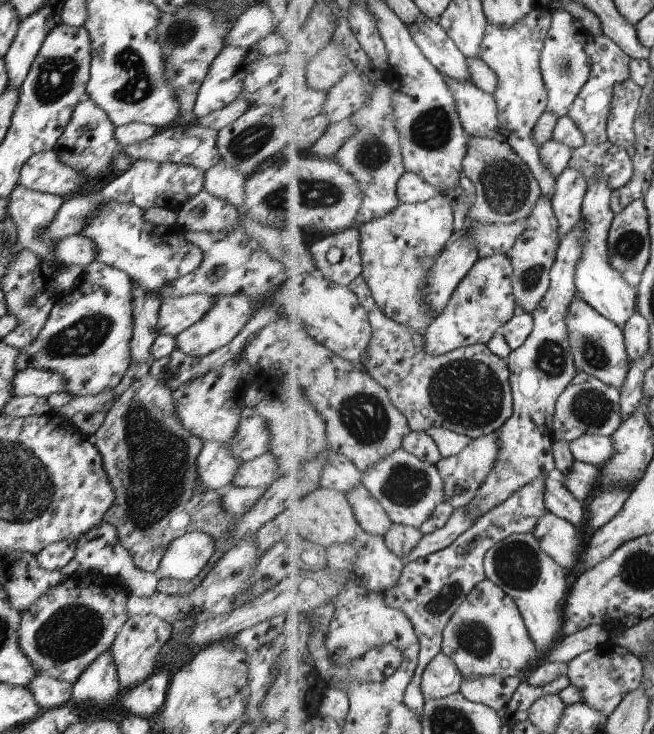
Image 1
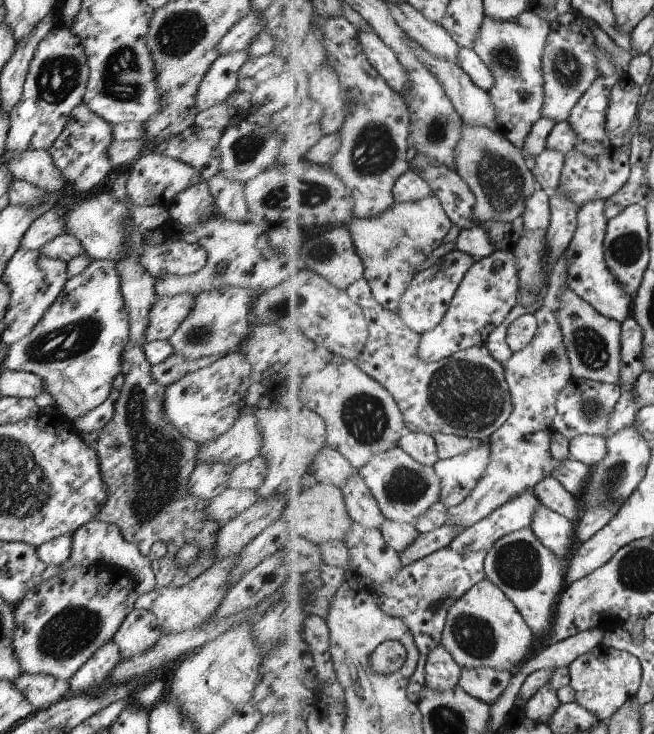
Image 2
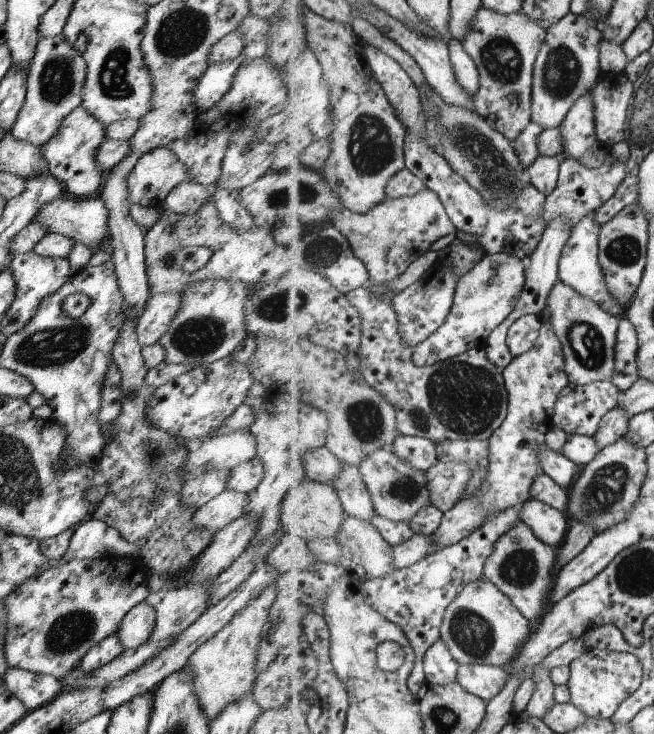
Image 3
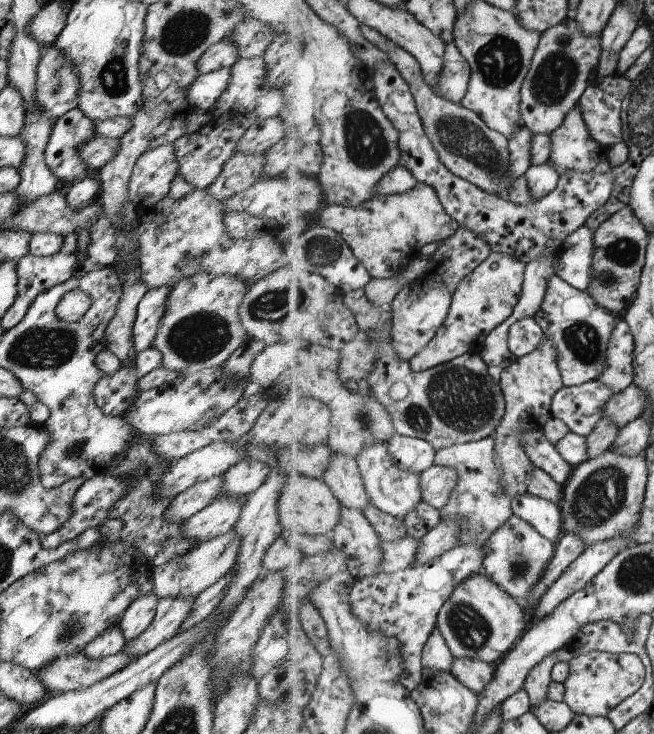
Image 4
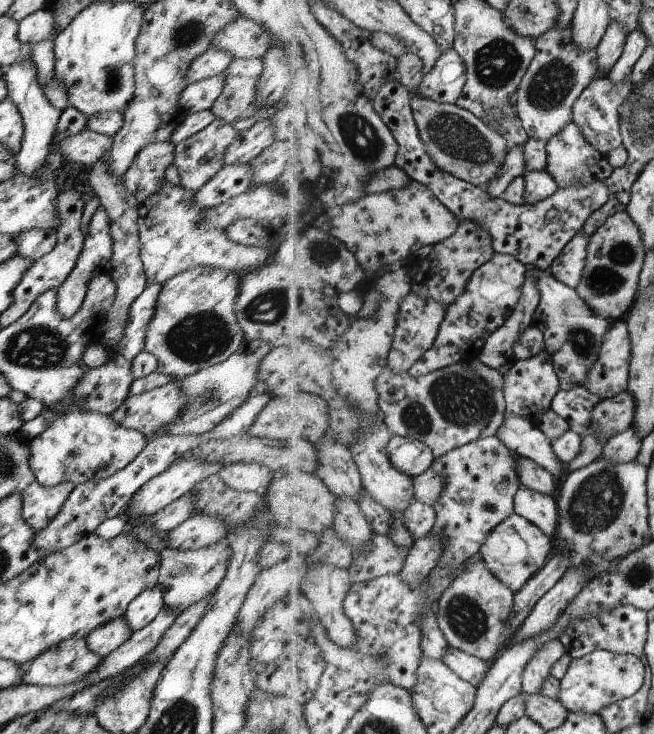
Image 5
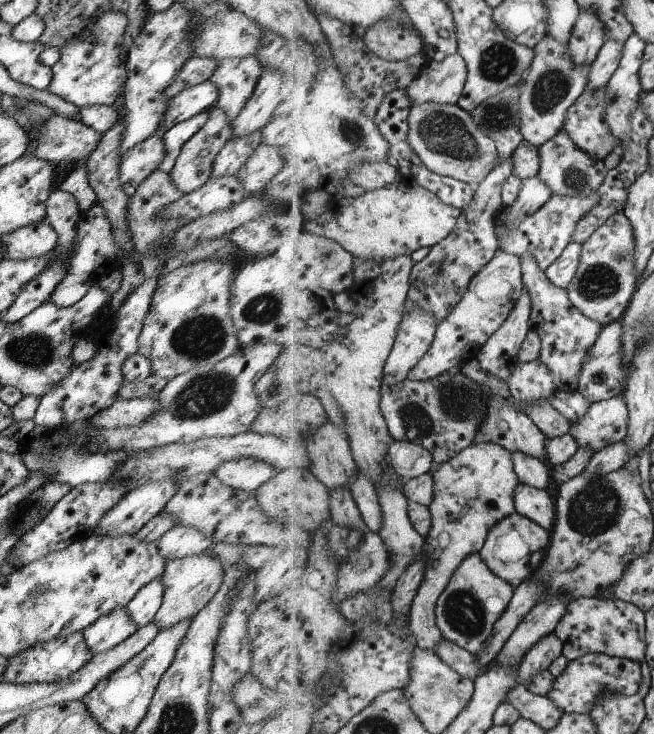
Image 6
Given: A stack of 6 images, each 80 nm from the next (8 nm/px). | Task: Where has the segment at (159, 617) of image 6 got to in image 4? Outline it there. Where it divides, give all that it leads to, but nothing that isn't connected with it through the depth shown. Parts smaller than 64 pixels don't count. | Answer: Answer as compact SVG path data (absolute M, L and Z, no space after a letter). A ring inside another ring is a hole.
M233 528L227 530L225 534L197 543L195 548L191 548L189 552L175 556L169 562L153 568L151 574L152 593L158 598L165 596L172 598L175 598L175 596L183 596L183 598L191 596L191 598L194 598L198 596L207 586L211 586L215 580L223 578L227 574L231 566L235 564L237 550L239 550L239 538L233 532Z

